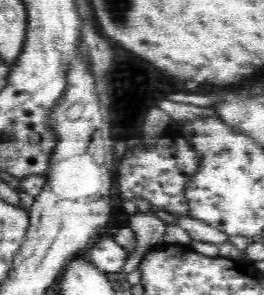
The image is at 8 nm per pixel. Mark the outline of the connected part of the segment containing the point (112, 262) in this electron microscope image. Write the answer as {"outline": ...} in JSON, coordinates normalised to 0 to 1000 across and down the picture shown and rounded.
{"outline":[[[394,797],[367,803],[364,834],[341,847],[348,888],[394,929],[462,919],[485,864],[485,851],[470,847],[470,837],[439,827],[424,807],[402,807]]]}

